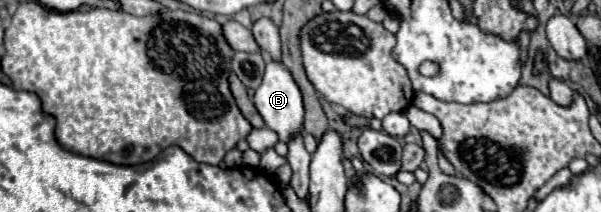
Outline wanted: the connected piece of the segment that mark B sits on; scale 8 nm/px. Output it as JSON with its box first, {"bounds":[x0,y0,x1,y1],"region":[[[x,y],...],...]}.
{"bounds":[254,62,304,142],"region":[[[268,62],[266,64],[266,74],[262,84],[254,92],[254,106],[264,118],[266,126],[278,134],[280,142],[290,142],[294,140],[302,126],[304,126],[304,106],[302,106],[302,94],[292,78],[292,74],[280,64],[280,62]]]}

